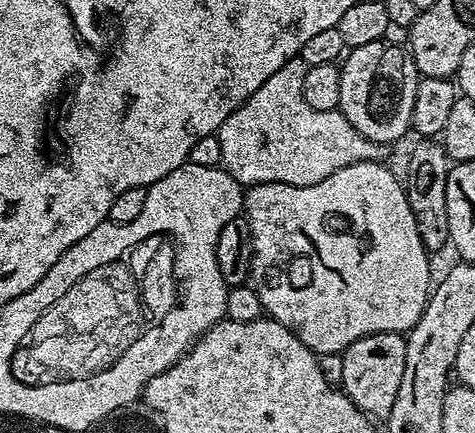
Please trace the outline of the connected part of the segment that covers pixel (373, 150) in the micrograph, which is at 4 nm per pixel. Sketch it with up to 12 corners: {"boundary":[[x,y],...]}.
{"boundary":[[283,62],[215,133],[242,186],[382,159]]}

